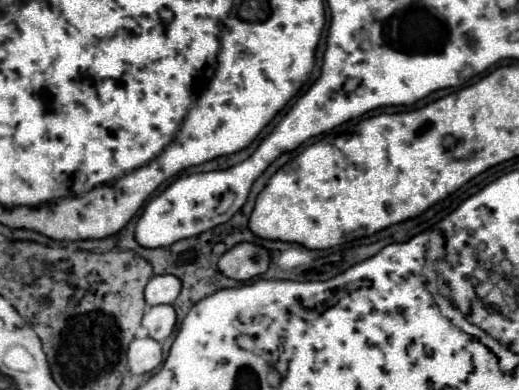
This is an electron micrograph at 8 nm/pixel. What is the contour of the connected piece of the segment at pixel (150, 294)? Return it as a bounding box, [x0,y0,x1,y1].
[145,276,183,306]

